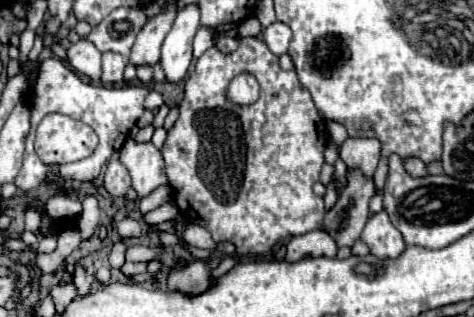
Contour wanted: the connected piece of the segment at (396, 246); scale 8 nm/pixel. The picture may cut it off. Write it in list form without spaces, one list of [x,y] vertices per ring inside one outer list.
[[[381,209],[379,213],[369,217],[369,221],[367,221],[367,225],[365,225],[363,233],[361,233],[361,239],[369,245],[371,253],[375,257],[379,257],[379,259],[397,257],[405,249],[403,235],[391,223],[385,209]]]

